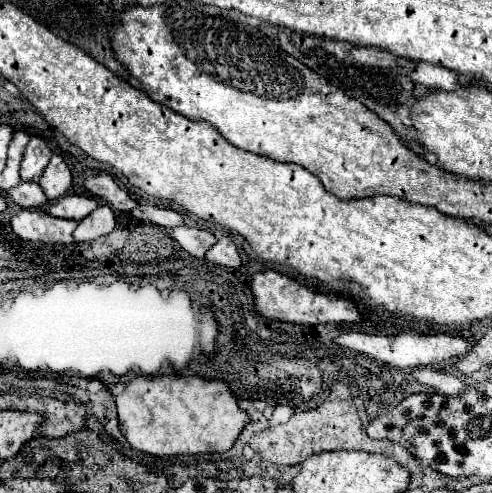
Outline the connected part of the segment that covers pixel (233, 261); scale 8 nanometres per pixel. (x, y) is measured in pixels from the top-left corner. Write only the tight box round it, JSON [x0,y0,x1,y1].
[206,237,240,269]

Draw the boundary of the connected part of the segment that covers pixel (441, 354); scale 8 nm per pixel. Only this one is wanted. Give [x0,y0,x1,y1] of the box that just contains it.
[334,333,470,367]

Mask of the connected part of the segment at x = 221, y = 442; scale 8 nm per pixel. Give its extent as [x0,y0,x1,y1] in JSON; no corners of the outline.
[116,375,250,457]

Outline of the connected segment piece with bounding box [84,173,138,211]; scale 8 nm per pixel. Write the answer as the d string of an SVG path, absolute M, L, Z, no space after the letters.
M106 173L88 177L86 183L84 183L84 189L86 189L92 197L96 197L96 199L108 203L110 207L114 207L116 211L132 211L132 209L138 207L138 201L134 201L134 199L132 199L122 187L118 187L118 183L116 183L110 175L106 175Z

